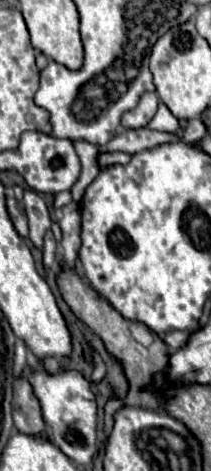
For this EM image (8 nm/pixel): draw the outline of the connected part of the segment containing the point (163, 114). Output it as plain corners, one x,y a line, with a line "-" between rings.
159,103
159,109
157,109
155,117
149,121
147,129
153,129
153,131
177,131
179,121
171,115
171,111
163,103

